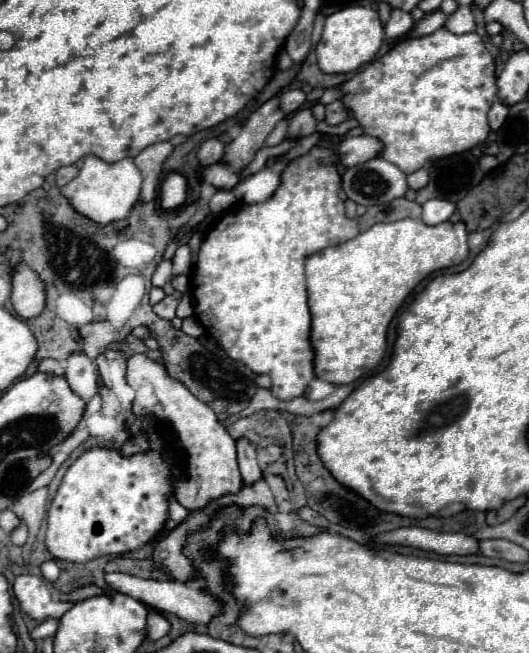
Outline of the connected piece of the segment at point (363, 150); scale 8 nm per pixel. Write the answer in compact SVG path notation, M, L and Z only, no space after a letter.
M356 135L356 137L348 137L340 143L340 151L338 151L338 163L342 167L354 167L360 163L366 163L368 159L376 157L378 151L382 149L382 143L374 137L368 135Z

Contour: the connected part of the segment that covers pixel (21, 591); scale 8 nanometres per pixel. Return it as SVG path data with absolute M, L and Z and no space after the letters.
M18 575L12 589L22 611L38 621L46 617L60 619L72 607L72 603L52 603L48 587L36 575Z

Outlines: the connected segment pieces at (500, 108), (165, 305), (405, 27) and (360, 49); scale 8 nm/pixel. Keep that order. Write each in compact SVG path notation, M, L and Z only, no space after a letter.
M496 101L490 111L488 111L488 121L490 121L490 129L492 131L498 131L502 127L502 123L506 121L506 115L508 115L508 105Z
M166 295L158 305L154 305L154 313L158 313L162 319L174 319L176 315L176 305L178 305L180 295Z
M392 9L390 13L390 21L386 23L386 37L400 37L404 33L408 33L414 25L414 19L410 17L410 13L402 11L402 9Z
M346 7L326 17L322 39L316 45L318 67L324 73L350 73L372 61L384 41L384 27L374 7Z

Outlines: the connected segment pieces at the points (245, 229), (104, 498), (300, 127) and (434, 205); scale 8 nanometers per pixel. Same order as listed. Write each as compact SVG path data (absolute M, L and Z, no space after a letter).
M314 147L308 155L294 159L288 163L288 167L282 173L282 183L276 189L276 193L272 195L272 199L268 199L266 203L256 203L256 205L242 205L238 207L238 211L232 211L228 215L224 215L220 219L220 223L206 235L200 253L198 253L198 261L194 267L194 275L192 275L192 295L194 295L194 315L196 319L214 335L214 339L222 345L222 349L226 351L226 355L234 361L240 361L244 365L248 365L254 373L266 373L272 379L272 395L276 399L282 401L290 401L296 397L302 397L308 383L316 377L314 375L314 349L310 343L310 309L308 309L308 297L306 297L306 279L304 279L304 263L310 255L330 247L330 245L340 245L342 241L350 241L350 237L356 237L358 231L358 221L356 219L346 219L344 215L344 201L338 197L340 193L340 173L336 171L336 157L332 155L330 149L322 149L322 147Z
M92 447L86 449L66 471L52 503L48 509L48 529L46 547L54 559L64 559L72 563L86 563L102 555L120 557L130 551L140 549L150 543L170 519L170 497L174 497L176 477L170 463L160 455L160 451L146 451L124 455L114 447Z
M300 109L288 123L288 139L302 139L316 131L316 119L312 117L310 109Z
M430 199L422 205L422 221L426 225L438 225L438 223L444 223L452 217L456 205L450 203L450 201L442 201L442 199Z

